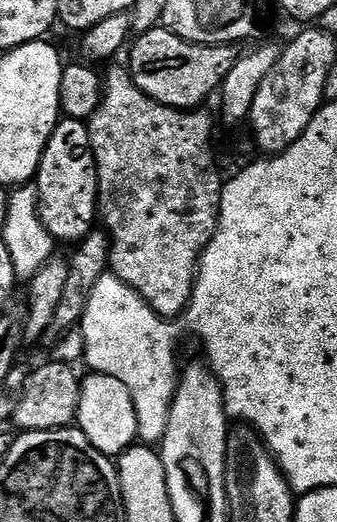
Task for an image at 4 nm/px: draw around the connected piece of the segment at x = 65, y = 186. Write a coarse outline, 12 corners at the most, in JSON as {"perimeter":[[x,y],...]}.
{"perimeter":[[61,119],[34,187],[61,245],[98,220],[88,125]]}

